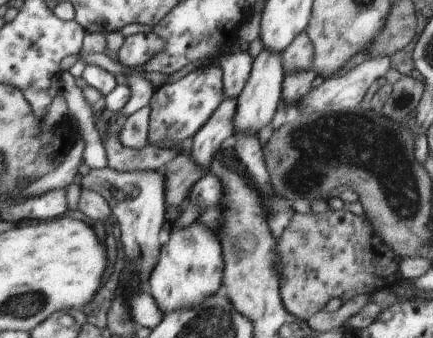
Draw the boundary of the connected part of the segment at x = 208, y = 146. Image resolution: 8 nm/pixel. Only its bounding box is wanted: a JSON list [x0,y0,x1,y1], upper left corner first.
[191,98,237,174]

